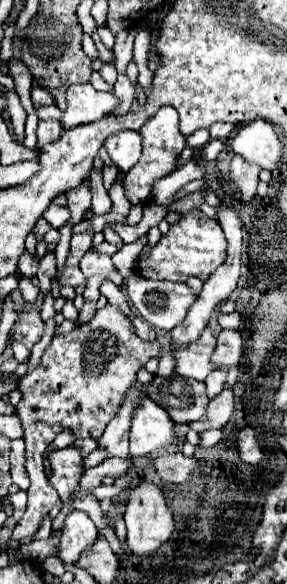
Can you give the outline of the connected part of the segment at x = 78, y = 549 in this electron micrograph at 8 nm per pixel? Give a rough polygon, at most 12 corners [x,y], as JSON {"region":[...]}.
{"region":[[81,510],[63,524],[61,560],[75,566],[99,532]]}

